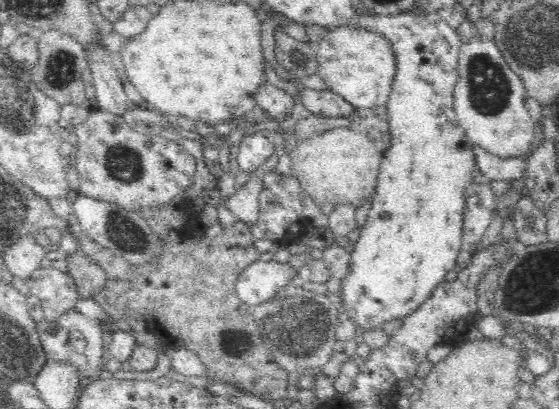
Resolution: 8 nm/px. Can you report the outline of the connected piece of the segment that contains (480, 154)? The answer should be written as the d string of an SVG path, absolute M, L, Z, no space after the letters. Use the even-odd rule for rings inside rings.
M476 144L472 145L472 151L476 165L479 166L481 173L490 181L518 180L525 175L526 158L501 157Z

